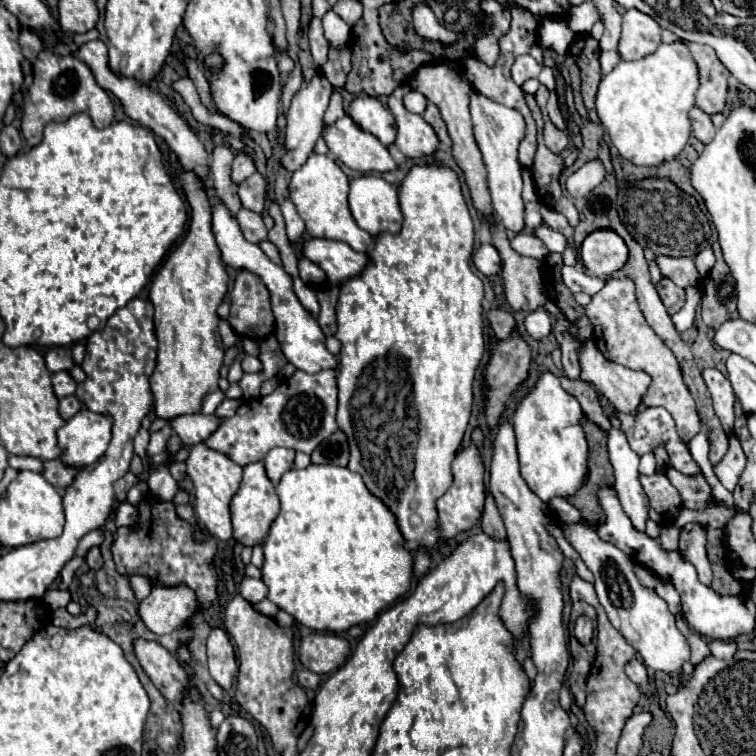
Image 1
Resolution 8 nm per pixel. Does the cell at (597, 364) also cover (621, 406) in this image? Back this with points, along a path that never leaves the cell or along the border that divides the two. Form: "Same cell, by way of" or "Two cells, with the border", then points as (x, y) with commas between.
Same cell, by way of (615, 394)

